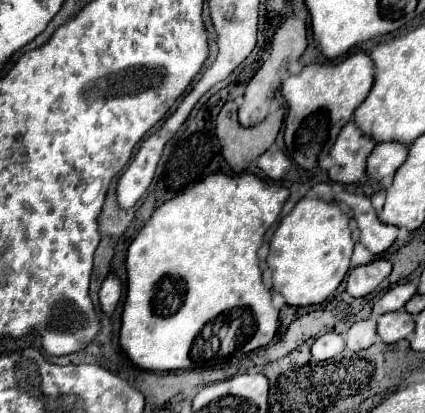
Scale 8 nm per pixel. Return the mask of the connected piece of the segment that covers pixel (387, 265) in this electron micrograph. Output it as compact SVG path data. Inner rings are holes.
M375 259L367 265L351 269L347 277L347 293L353 297L365 297L391 273L391 261L389 259Z

